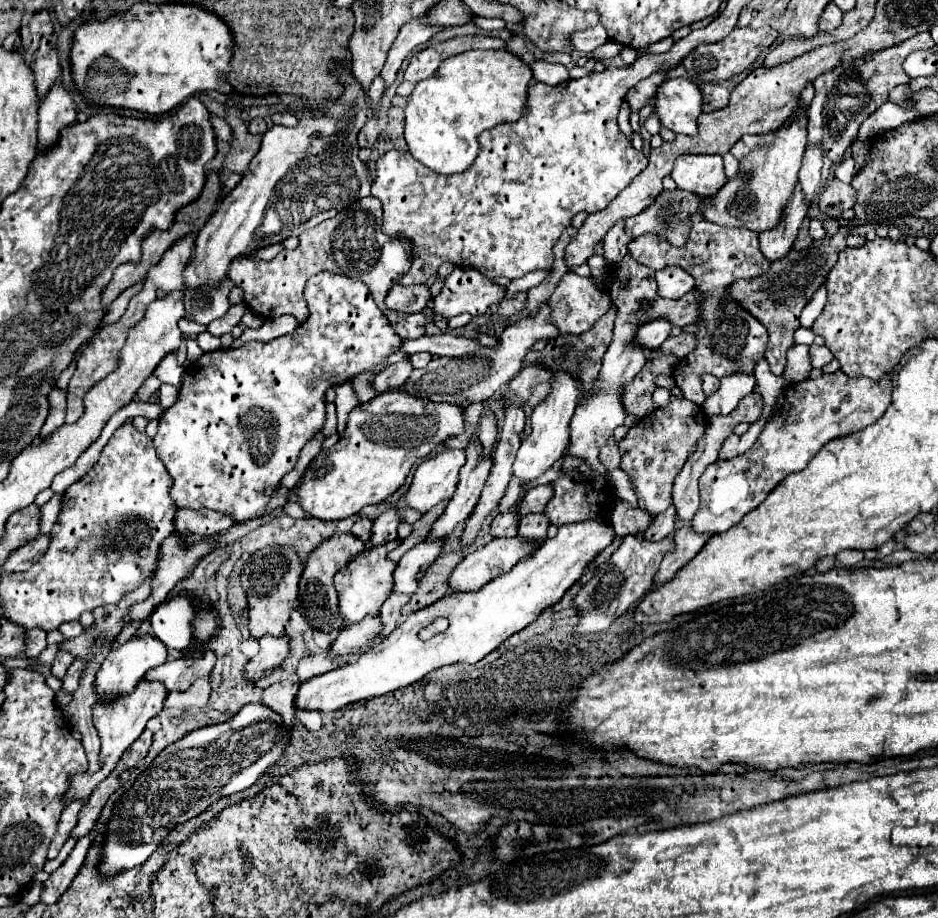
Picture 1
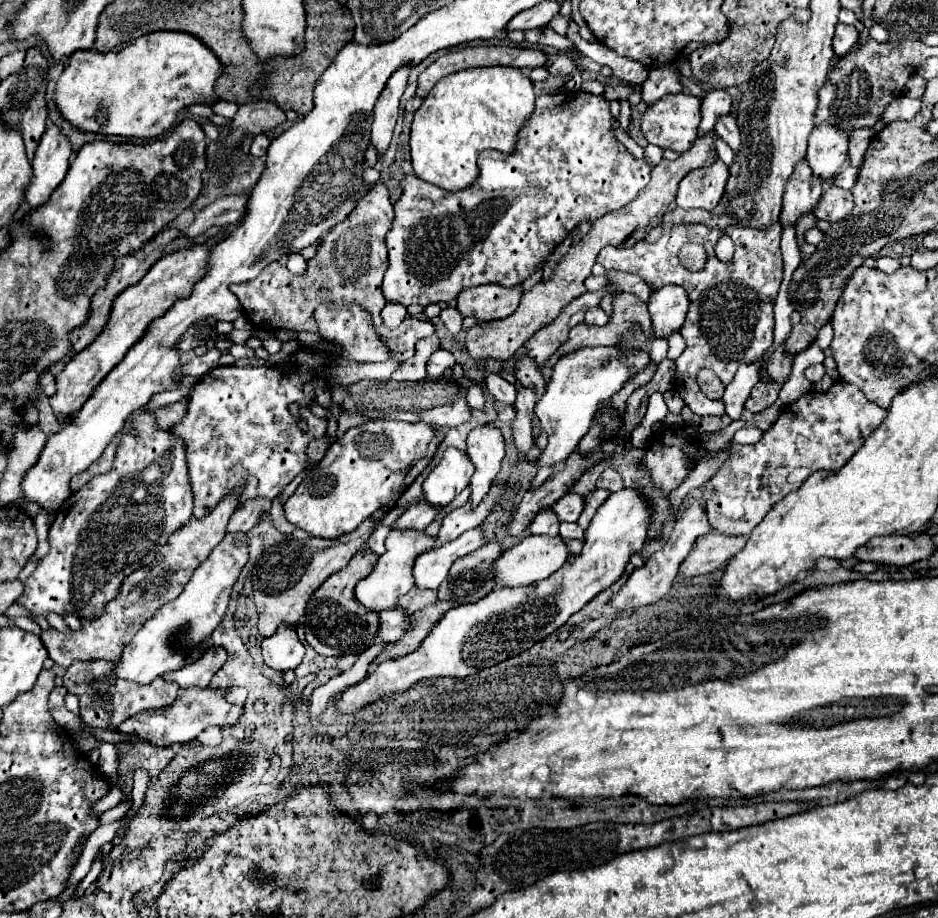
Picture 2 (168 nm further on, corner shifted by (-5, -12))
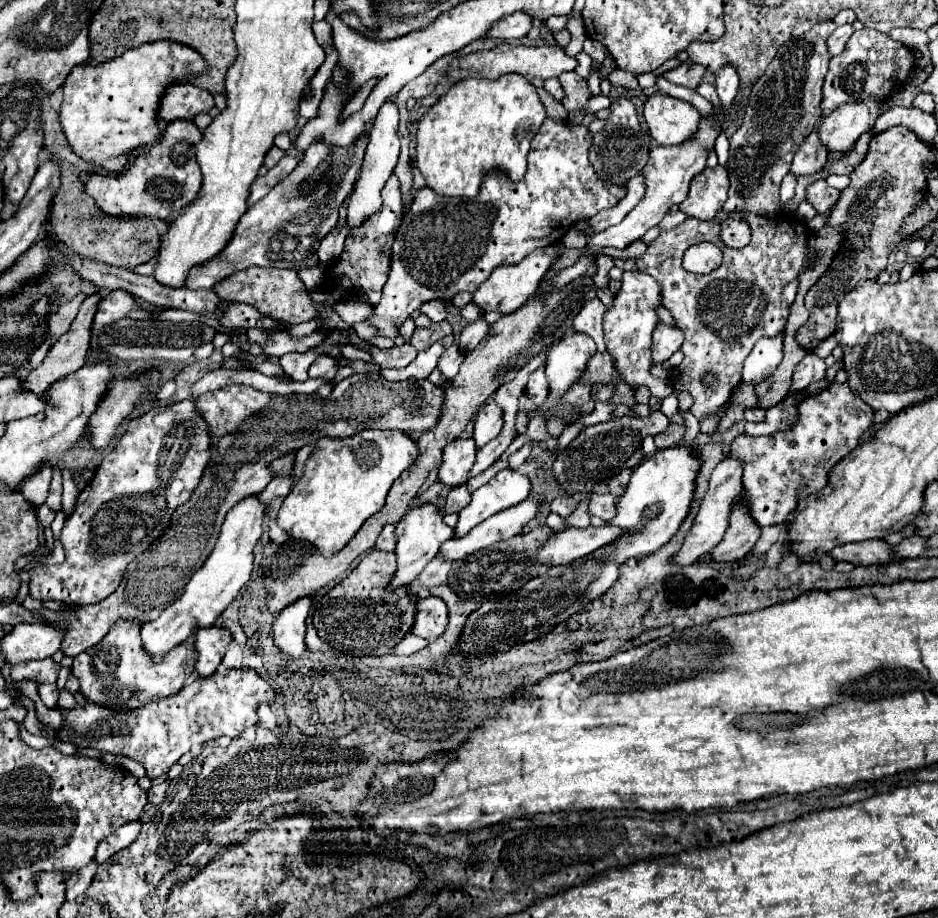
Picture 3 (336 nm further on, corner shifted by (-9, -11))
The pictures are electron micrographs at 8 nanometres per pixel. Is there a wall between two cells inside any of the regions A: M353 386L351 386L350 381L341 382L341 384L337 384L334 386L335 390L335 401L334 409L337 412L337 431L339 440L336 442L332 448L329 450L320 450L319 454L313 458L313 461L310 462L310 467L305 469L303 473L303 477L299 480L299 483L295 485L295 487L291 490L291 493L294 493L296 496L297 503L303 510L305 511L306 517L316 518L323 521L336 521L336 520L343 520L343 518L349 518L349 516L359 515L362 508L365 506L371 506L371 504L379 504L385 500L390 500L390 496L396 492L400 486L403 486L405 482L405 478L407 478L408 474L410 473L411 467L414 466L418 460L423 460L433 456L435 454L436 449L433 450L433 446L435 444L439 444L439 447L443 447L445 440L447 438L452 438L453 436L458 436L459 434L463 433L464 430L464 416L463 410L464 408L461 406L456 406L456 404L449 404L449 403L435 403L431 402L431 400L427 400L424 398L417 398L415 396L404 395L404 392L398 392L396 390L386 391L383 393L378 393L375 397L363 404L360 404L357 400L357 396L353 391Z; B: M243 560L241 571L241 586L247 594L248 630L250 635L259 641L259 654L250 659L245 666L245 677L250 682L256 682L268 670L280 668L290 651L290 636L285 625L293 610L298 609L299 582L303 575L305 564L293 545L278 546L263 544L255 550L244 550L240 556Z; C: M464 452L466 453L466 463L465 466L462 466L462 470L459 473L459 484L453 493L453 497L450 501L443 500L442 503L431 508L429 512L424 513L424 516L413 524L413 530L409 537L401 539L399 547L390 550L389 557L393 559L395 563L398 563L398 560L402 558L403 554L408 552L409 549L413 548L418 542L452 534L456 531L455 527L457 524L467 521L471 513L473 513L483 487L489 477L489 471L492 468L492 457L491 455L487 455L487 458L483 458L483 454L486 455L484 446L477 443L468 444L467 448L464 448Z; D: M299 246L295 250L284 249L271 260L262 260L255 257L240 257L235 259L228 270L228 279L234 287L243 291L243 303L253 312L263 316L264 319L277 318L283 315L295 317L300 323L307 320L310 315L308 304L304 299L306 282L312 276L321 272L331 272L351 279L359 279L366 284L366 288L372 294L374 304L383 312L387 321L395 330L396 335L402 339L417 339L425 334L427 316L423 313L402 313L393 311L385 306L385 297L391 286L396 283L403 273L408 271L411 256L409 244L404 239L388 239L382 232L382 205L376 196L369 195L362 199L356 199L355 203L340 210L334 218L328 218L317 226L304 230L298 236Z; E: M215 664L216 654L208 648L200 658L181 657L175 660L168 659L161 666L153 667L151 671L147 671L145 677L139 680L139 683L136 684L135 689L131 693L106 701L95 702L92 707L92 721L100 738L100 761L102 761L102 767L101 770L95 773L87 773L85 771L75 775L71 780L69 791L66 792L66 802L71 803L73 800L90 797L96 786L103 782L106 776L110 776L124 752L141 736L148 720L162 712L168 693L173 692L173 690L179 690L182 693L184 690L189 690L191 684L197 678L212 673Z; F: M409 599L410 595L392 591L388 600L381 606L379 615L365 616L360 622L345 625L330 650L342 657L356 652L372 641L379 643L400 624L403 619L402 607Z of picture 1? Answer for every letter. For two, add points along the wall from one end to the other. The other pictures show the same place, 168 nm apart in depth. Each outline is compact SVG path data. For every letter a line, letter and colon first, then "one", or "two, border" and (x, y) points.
A: two, border (359, 404), (348, 414), (340, 439)
B: two, border (285, 633), (283, 632), (279, 635), (266, 634), (257, 638)
C: two, border (448, 501), (440, 516), (432, 524), (427, 535), (428, 538)
D: one
E: two, border (144, 678), (159, 680), (168, 692)
F: two, border (378, 615), (383, 626), (374, 640)

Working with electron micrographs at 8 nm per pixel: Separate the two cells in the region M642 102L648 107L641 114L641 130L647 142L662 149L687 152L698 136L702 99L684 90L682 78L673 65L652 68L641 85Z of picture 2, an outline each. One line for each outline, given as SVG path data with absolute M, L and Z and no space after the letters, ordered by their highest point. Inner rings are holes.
M664 65L649 71L648 78L641 85L641 98L644 105L651 107L662 96L683 91L682 78L676 69L673 65Z
M687 90L678 94L667 94L657 100L641 114L641 130L647 142L662 149L687 152L698 136L698 124L701 122L702 99L689 94Z

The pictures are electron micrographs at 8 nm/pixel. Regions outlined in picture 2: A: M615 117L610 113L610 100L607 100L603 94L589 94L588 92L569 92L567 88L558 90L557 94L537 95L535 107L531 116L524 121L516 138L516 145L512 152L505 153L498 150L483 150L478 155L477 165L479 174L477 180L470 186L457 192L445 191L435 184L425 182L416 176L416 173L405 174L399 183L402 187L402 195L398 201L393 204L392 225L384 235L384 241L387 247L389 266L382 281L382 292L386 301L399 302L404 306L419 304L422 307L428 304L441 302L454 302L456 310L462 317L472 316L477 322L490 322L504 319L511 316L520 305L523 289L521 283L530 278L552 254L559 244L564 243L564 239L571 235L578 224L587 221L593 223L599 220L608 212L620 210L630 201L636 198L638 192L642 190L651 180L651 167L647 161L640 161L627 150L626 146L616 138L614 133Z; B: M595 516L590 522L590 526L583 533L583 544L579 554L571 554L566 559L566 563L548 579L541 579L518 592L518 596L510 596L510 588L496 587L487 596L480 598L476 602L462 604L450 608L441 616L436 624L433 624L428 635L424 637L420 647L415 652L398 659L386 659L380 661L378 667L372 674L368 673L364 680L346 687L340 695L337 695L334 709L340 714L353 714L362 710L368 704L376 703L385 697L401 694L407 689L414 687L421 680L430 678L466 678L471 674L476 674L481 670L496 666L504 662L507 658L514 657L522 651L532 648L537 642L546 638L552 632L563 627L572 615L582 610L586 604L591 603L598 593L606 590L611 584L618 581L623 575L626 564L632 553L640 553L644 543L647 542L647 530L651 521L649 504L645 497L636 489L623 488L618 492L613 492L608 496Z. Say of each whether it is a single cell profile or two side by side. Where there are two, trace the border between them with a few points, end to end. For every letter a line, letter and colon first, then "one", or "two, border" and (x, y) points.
A: two, border (520, 285), (503, 287), (498, 283), (482, 283), (465, 288), (454, 298), (454, 301)
B: one

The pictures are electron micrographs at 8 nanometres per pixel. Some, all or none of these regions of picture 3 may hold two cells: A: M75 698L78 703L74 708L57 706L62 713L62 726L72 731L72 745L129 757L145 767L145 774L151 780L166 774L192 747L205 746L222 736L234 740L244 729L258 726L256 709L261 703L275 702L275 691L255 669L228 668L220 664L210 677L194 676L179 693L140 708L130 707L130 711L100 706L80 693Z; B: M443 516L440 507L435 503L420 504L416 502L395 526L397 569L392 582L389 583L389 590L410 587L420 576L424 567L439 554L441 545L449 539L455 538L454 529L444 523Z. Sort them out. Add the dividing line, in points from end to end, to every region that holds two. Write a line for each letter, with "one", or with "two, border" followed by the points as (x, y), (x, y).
A: one
B: one

